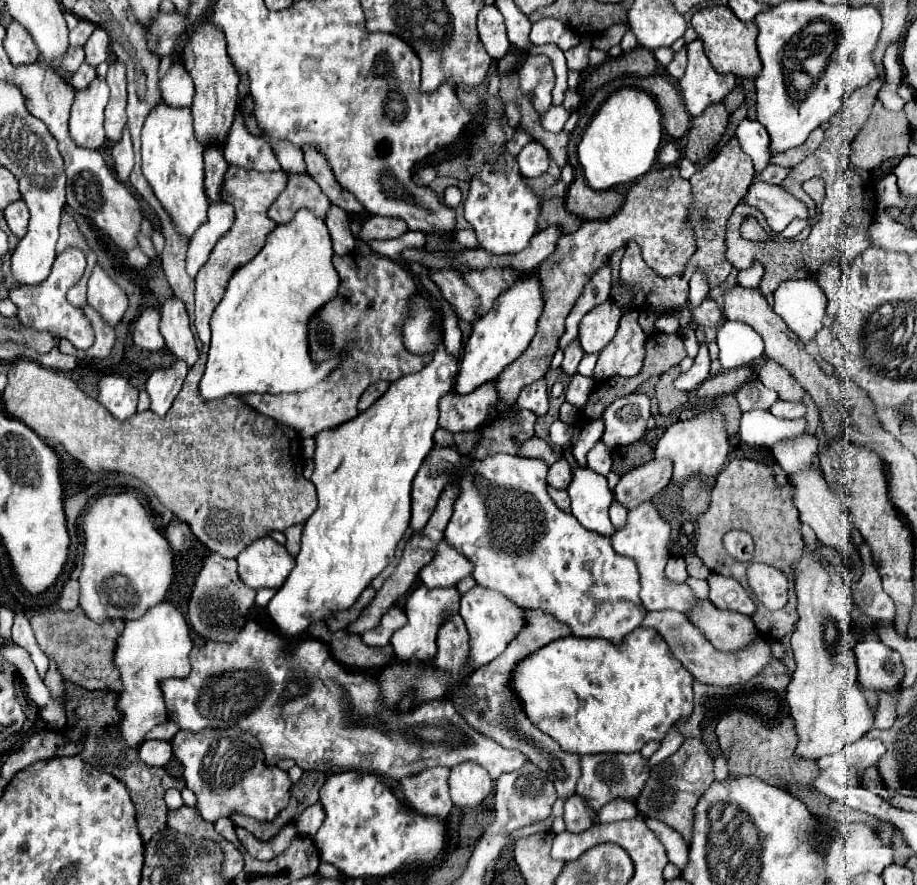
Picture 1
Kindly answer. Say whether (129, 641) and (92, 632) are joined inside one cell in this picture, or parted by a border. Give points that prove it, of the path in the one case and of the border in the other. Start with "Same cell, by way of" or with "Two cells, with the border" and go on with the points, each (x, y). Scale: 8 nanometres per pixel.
Two cells, with the border (119, 693), (123, 692), (124, 685), (120, 669), (115, 665), (114, 660), (117, 641), (124, 631), (125, 621)

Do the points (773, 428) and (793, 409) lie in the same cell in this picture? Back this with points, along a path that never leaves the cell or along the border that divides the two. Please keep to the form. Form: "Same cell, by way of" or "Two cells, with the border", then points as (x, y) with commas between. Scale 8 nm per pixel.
Two cells, with the border (769, 410), (775, 417), (778, 417), (779, 419), (795, 420), (804, 418)

